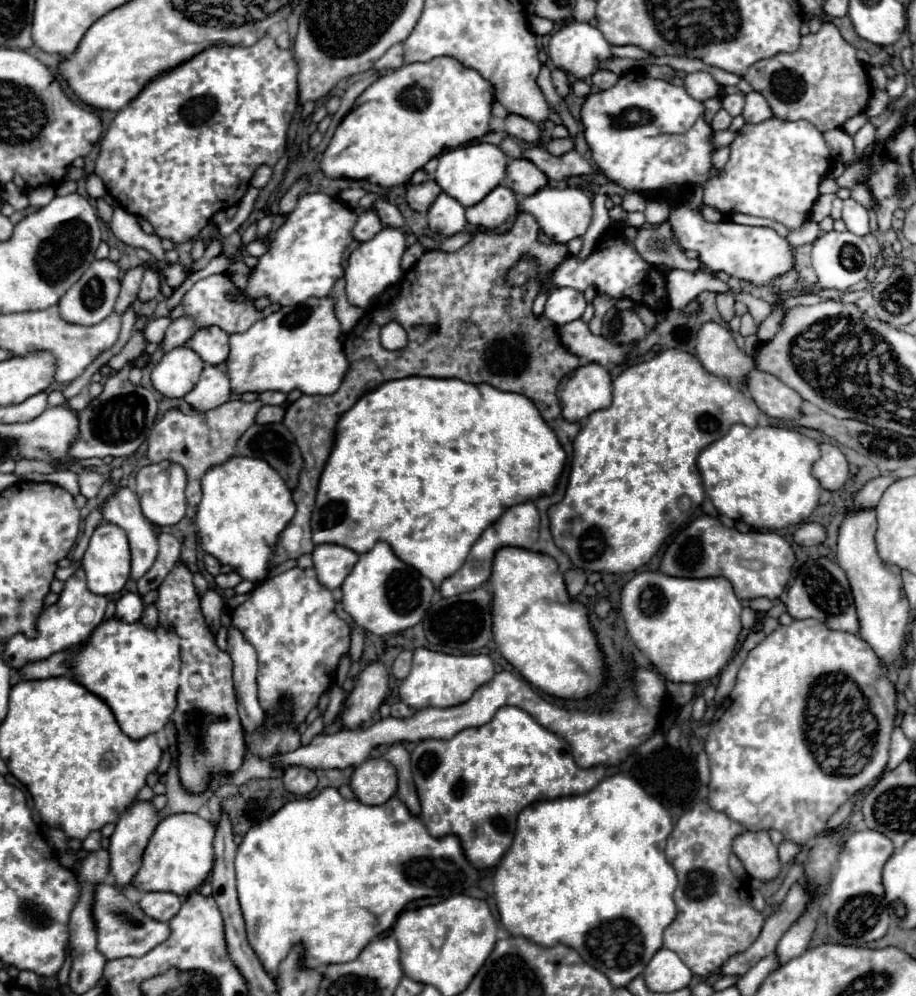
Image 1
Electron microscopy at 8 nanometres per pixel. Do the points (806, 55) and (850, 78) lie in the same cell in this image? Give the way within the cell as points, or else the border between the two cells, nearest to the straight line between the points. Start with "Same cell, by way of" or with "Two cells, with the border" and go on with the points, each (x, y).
Same cell, by way of (833, 66), (848, 80)

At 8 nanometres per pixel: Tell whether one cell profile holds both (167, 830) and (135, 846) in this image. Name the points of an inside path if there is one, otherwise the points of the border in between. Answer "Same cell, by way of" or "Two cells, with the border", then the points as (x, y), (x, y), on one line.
Two cells, with the border (133, 890), (132, 883), (135, 876), (137, 876), (137, 872), (141, 869), (145, 848), (147, 848), (155, 828), (159, 825), (160, 819)

